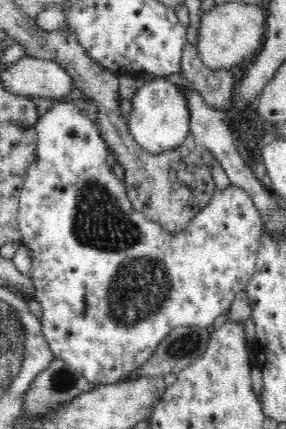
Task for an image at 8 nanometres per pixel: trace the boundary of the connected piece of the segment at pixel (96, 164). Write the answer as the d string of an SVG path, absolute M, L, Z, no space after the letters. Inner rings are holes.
M55 102L39 117L36 124L36 159L29 165L26 172L23 188L18 198L18 225L21 234L21 244L29 247L32 254L31 279L35 286L33 298L41 303L43 318L42 333L49 343L49 348L56 358L64 360L70 367L83 375L94 384L108 385L132 380L126 378L133 374L139 366L143 366L153 350L178 327L202 327L213 326L215 319L225 313L238 297L237 292L245 290L247 280L253 277L257 265L258 238L263 230L263 218L257 210L249 192L239 185L231 186L223 192L217 192L206 202L205 208L201 208L190 218L188 223L178 231L169 231L157 221L139 212L131 202L124 181L112 170L107 163L107 148L97 124L86 117L76 102Z

